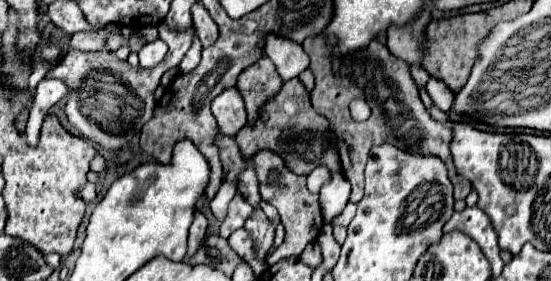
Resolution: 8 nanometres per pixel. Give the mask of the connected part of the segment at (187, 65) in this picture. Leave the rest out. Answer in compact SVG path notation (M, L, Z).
M194 39L194 43L192 43L192 47L188 49L188 53L184 55L184 59L182 59L182 63L180 63L180 71L182 73L188 73L188 71L192 71L192 69L196 69L198 67L198 63L200 63L200 53L202 53L202 43L198 41L198 39Z

